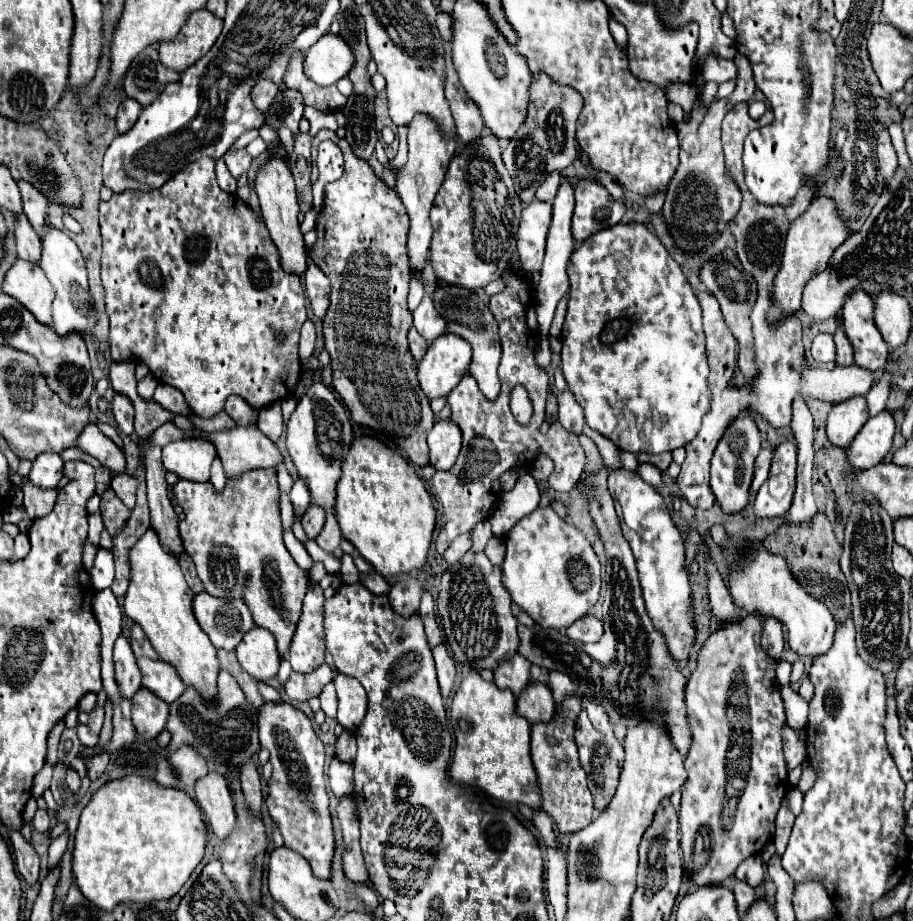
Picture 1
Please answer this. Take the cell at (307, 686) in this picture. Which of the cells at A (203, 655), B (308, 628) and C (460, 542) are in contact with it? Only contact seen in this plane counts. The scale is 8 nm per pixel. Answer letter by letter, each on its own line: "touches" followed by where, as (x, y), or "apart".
A: apart
B: touches (309, 672)
C: apart

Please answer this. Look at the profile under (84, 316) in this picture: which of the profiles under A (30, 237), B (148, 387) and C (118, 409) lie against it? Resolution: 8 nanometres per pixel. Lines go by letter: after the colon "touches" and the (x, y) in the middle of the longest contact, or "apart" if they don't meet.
A: touches (40, 250)
B: apart
C: apart

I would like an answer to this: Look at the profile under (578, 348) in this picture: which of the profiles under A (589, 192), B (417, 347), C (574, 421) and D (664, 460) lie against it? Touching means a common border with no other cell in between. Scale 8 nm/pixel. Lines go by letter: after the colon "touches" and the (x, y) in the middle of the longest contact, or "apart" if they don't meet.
A: touches (600, 230)
B: apart
C: touches (578, 403)
D: touches (654, 453)

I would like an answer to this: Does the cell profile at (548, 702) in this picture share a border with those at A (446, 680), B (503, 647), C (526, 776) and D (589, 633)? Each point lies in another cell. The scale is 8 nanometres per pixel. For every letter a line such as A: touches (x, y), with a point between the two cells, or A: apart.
A: apart
B: apart
C: touches (520, 714)
D: apart

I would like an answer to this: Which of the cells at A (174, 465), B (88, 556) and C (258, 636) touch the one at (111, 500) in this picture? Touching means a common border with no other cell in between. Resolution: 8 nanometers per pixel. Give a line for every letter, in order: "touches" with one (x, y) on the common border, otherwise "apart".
A: apart
B: apart
C: apart

